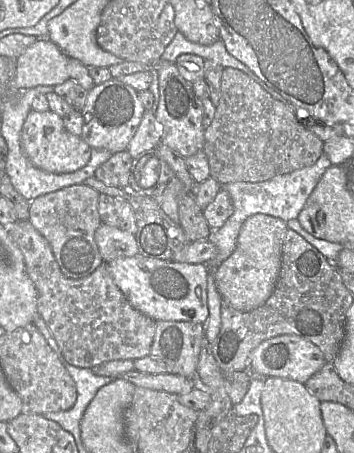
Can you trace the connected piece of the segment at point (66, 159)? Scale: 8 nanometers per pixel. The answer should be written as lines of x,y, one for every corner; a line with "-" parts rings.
31,110
21,131
21,149
26,158
38,169
49,173
72,173
85,167
92,148
81,138
69,133
63,119
51,110

